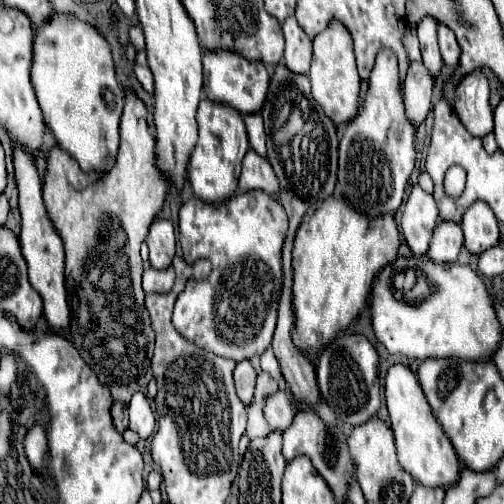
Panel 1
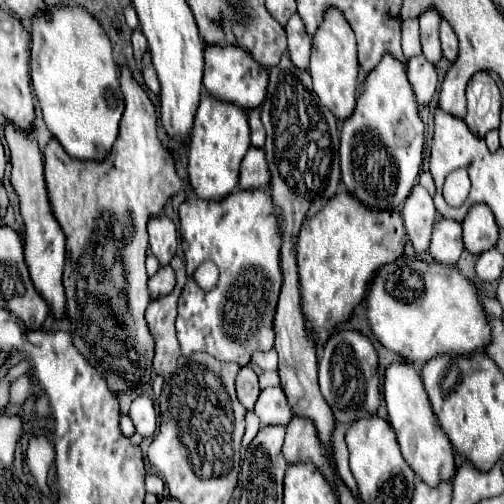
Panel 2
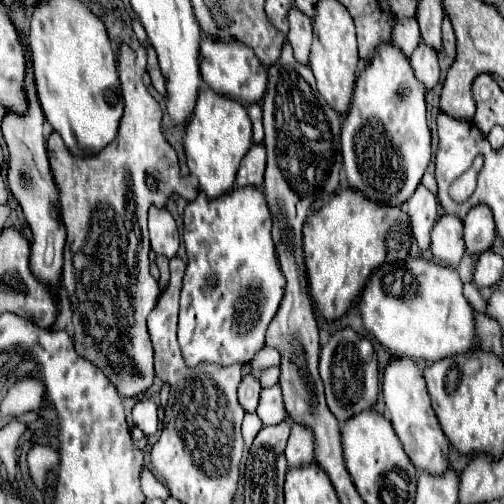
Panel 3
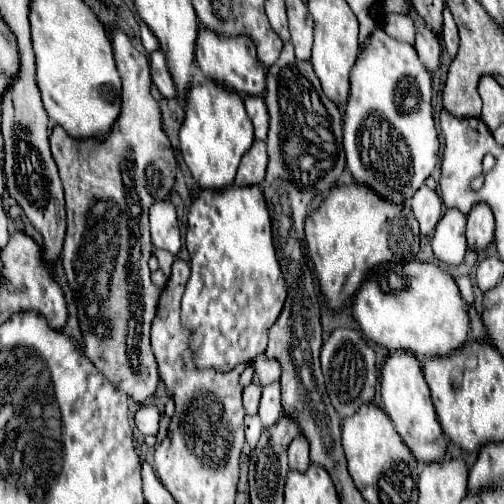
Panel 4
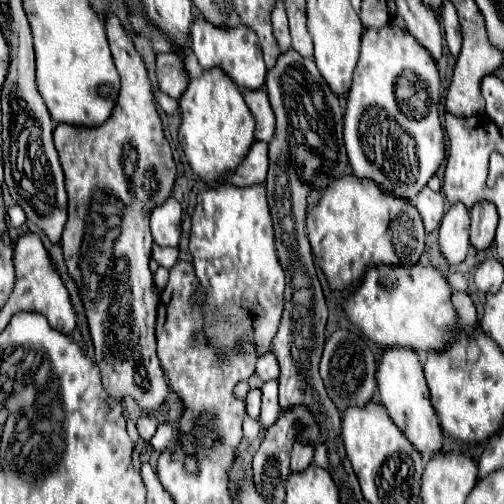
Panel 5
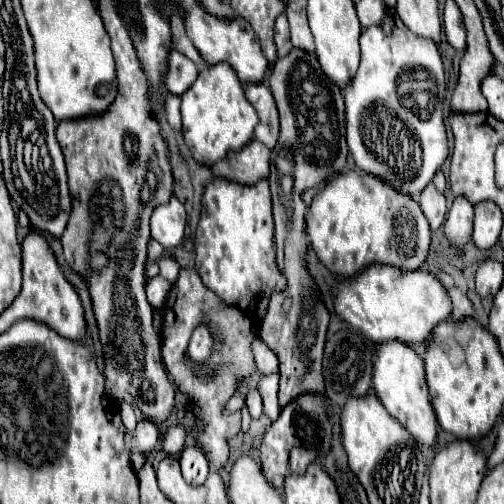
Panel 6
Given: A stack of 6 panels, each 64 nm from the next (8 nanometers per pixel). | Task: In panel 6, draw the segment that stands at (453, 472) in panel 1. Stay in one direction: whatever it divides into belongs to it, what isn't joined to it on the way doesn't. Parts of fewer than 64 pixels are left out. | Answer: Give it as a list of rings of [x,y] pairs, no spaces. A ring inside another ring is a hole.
[[[402,342],[380,344],[374,364],[374,390],[392,418],[396,418],[418,444],[430,448],[438,440],[438,422],[434,408],[430,404],[430,394],[424,378],[424,362],[414,348],[408,348]]]

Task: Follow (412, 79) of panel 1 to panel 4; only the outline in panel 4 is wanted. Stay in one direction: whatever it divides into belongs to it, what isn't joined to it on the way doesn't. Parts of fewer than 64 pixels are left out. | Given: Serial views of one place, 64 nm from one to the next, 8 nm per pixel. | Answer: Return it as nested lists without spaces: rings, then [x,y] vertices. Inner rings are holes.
[[[410,8],[410,16],[416,20],[416,52],[418,52],[418,58],[430,74],[436,74],[436,70],[440,66],[440,40],[436,36],[432,36],[432,32],[426,30],[424,22],[420,20],[420,16],[416,14],[414,8]]]

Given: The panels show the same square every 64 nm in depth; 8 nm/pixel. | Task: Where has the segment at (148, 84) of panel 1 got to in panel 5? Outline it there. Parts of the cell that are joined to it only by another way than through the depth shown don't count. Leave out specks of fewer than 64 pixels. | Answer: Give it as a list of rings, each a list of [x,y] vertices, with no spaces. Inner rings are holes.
[[[174,52],[156,54],[156,80],[158,88],[170,98],[180,98],[188,86],[188,74],[184,70],[182,58]]]

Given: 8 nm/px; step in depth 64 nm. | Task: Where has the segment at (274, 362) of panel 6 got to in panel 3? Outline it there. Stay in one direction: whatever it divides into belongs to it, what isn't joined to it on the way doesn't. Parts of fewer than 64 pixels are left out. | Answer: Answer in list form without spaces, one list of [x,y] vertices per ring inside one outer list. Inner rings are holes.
[[[268,368],[268,370],[262,370],[262,374],[260,374],[260,384],[262,384],[262,388],[274,386],[274,384],[278,382],[278,374],[280,374],[280,370],[278,370],[278,368]]]

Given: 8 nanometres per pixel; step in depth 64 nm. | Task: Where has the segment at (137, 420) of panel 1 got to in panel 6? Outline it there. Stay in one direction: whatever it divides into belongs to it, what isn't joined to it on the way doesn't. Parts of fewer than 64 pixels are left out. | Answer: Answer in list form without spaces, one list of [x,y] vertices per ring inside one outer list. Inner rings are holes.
[[[140,420],[136,426],[136,436],[130,438],[130,452],[140,452],[140,454],[150,454],[152,450],[158,448],[158,438],[160,432],[152,420]]]

